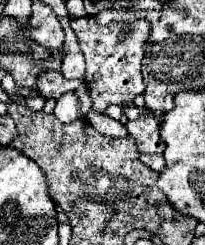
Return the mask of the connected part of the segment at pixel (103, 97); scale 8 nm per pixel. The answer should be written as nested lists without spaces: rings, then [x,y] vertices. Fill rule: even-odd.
[[[81,17],[81,19],[73,19],[71,27],[85,55],[85,63],[87,63],[85,83],[93,99],[93,111],[105,113],[109,105],[131,105],[133,99],[145,91],[145,83],[141,79],[141,59],[145,55],[143,47],[147,43],[149,23],[135,21],[135,23],[97,25],[91,17]],[[123,31],[127,31],[125,37],[121,37]]]

